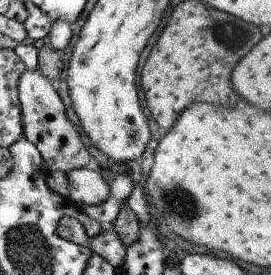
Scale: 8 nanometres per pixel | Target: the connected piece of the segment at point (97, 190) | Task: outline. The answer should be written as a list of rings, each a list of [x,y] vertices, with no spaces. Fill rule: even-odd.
[[[75,169],[67,173],[69,198],[79,205],[96,206],[110,196],[110,184],[97,171]]]

